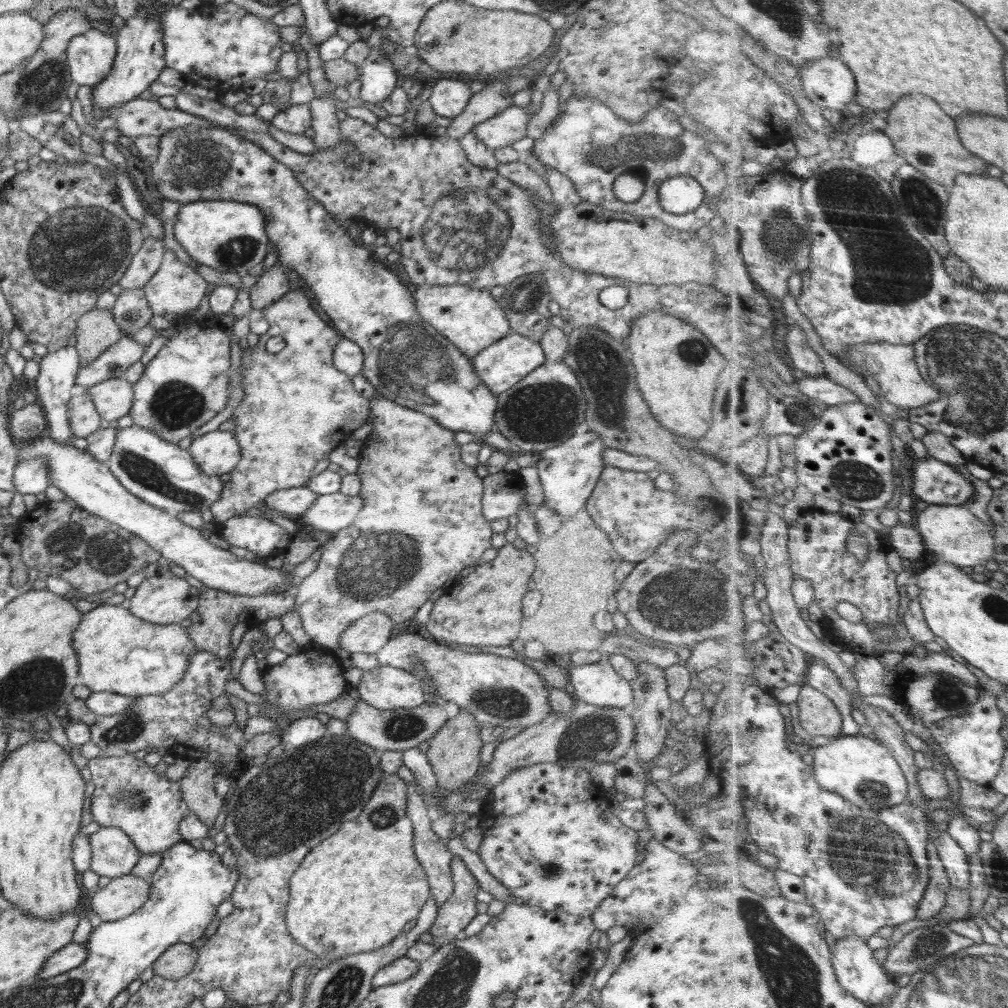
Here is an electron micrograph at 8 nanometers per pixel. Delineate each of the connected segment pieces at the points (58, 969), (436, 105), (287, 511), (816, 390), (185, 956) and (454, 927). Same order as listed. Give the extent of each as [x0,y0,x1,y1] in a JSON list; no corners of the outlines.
[[36,943,87,979],[428,78,472,119],[263,486,316,518],[796,376,860,406],[154,944,198,981],[427,856,481,948]]

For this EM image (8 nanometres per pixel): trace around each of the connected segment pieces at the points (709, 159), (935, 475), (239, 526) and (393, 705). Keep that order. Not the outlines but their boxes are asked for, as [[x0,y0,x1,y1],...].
[[531,93,733,232],[912,456,978,505],[218,515,293,558],[357,664,425,710]]

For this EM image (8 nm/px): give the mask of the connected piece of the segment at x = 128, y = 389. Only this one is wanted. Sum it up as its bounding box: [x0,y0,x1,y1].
[86,376,135,421]

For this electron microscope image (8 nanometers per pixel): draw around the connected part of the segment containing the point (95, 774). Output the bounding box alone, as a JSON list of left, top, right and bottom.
[82,753,190,854]

